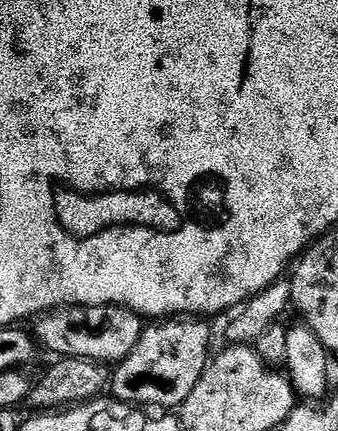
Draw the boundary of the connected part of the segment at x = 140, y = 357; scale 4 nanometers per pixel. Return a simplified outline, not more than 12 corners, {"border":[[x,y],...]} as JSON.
{"border":[[161,319],[112,370],[111,393],[173,411],[209,365],[201,319]]}

